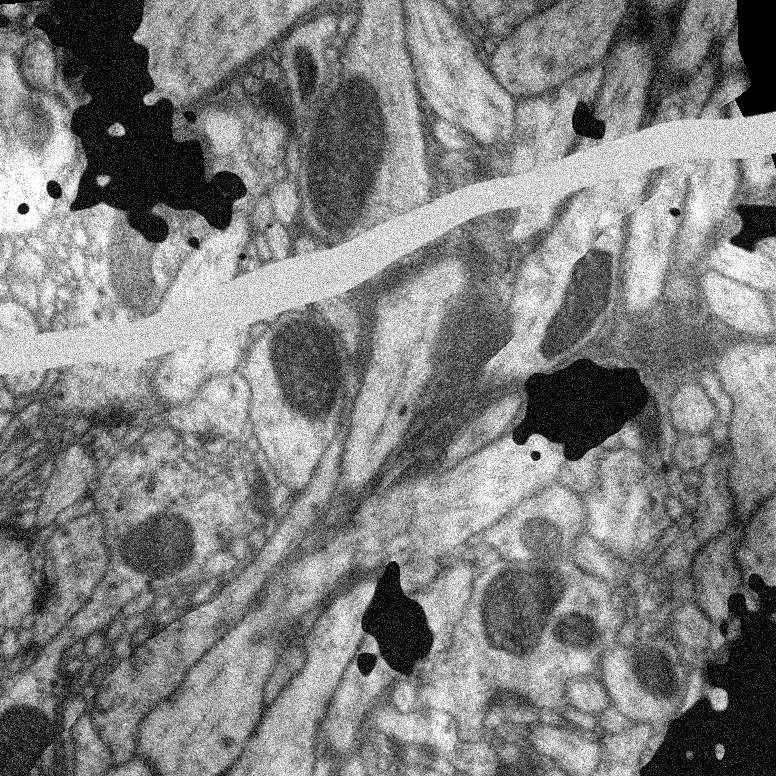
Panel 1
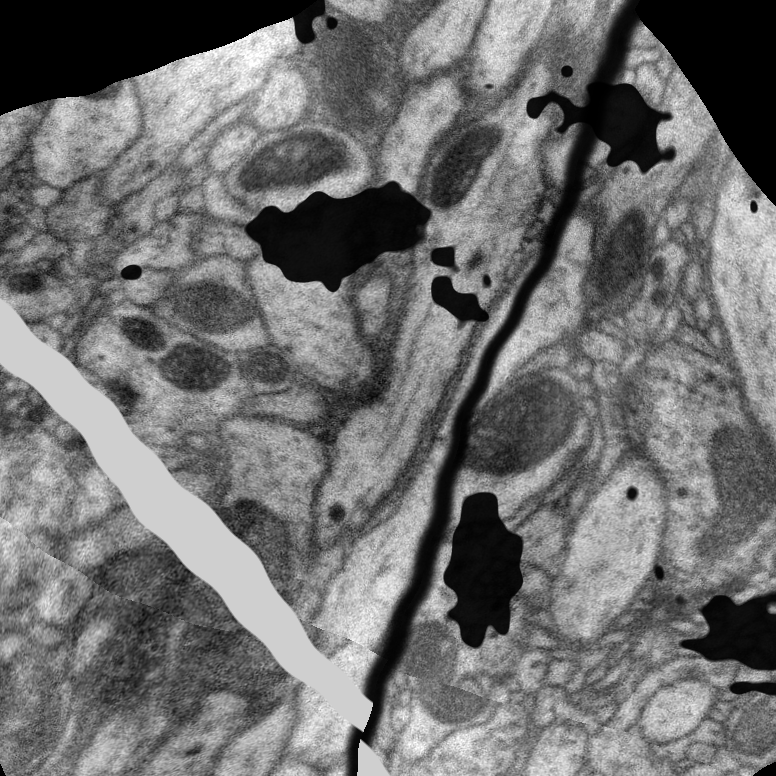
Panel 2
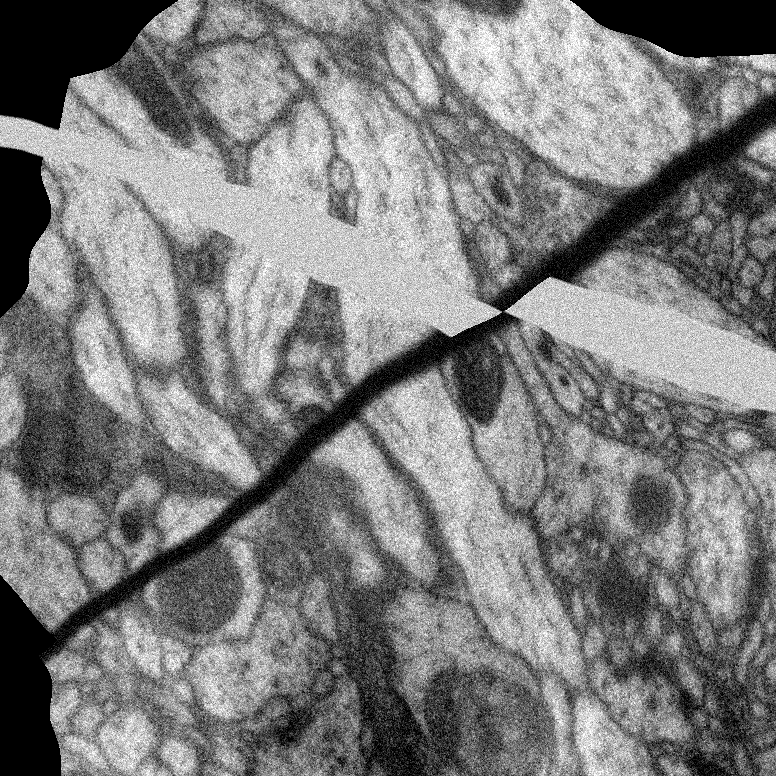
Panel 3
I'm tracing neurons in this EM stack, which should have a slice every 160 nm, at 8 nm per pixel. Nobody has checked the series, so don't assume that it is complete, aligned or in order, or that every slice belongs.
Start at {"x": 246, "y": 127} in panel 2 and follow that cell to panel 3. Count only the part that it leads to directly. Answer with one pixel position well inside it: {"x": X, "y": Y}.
{"x": 103, "y": 563}

